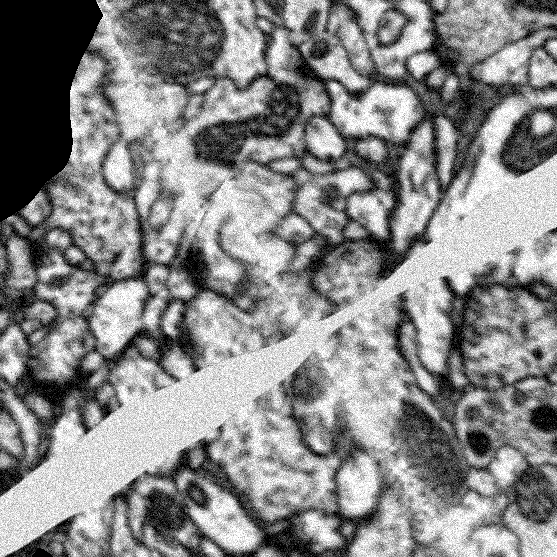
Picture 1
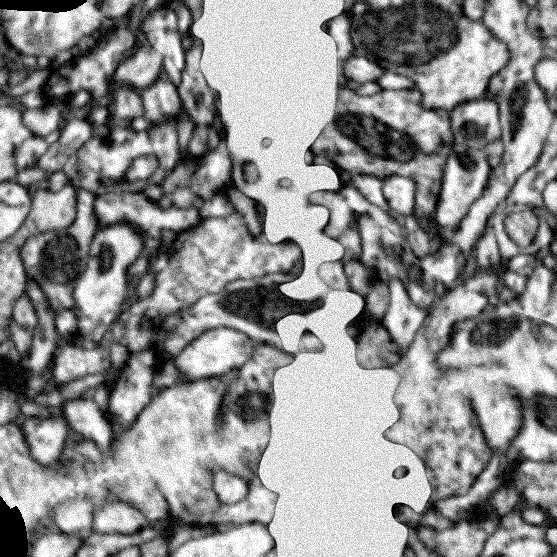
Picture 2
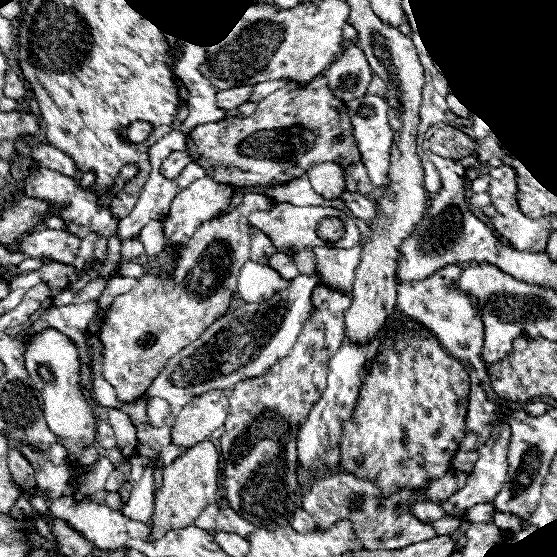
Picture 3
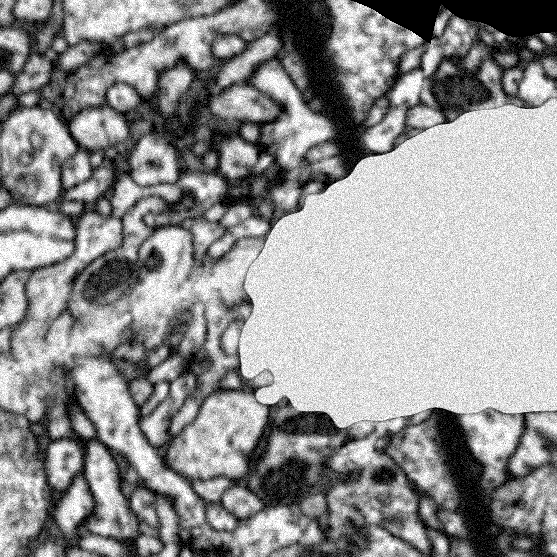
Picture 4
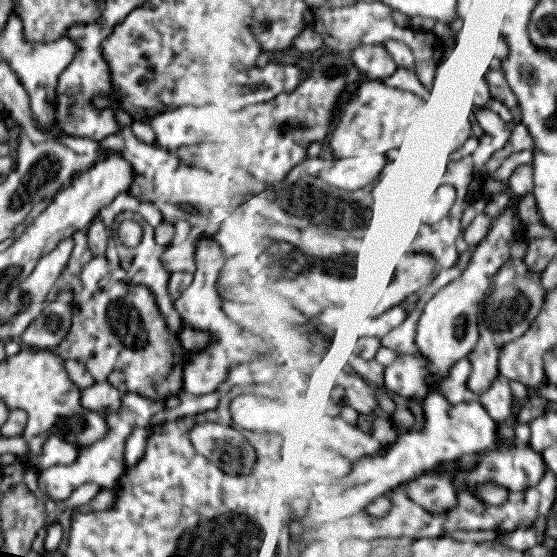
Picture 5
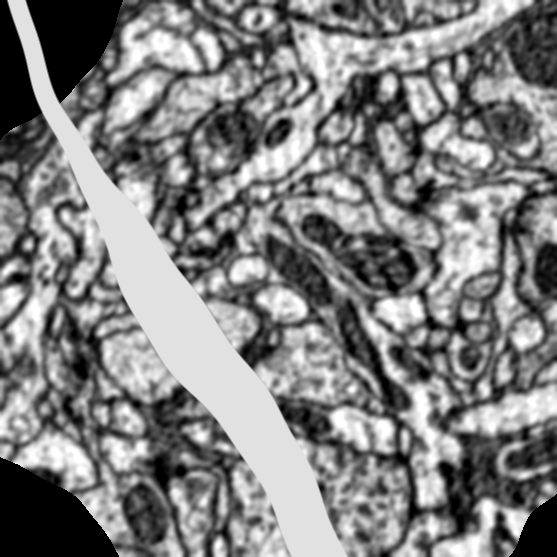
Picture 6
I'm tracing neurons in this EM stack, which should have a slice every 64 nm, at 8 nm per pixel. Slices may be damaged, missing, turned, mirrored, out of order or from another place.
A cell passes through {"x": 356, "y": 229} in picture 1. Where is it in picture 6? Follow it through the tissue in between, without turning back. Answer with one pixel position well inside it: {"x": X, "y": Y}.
{"x": 439, "y": 337}

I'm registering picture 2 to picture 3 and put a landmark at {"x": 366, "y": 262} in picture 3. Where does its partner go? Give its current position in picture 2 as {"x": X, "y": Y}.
{"x": 429, "y": 330}

